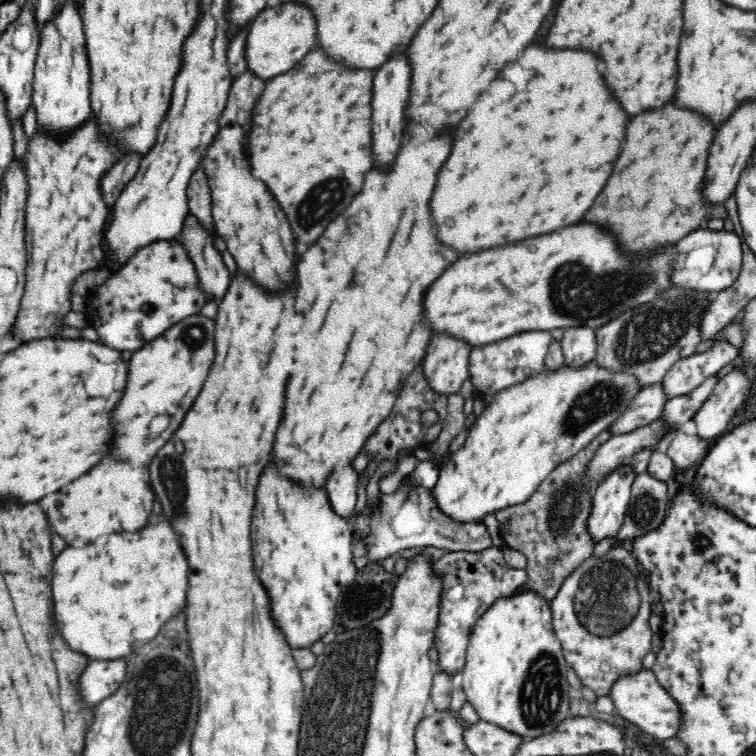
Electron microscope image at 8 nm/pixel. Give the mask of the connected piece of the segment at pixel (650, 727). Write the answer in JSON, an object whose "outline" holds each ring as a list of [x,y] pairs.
{"outline":[[[642,668],[636,674],[622,676],[612,685],[612,690],[608,696],[612,699],[614,712],[619,715],[621,721],[631,722],[655,738],[662,740],[672,738],[679,731],[682,716],[680,709],[678,709],[676,701],[658,683],[651,669]]]}

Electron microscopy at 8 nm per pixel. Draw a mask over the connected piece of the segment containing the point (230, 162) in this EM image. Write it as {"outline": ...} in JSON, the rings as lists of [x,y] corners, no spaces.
{"outline":[[[244,70],[244,74],[232,80],[228,100],[219,120],[220,130],[208,146],[202,164],[209,179],[211,210],[217,234],[226,242],[237,268],[256,285],[278,292],[288,290],[296,278],[294,236],[282,208],[272,198],[264,182],[252,178],[242,146],[246,144],[246,136],[252,130],[252,108],[267,82],[249,70]]]}

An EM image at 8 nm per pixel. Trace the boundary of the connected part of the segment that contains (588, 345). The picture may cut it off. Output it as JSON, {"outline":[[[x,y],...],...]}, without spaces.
{"outline":[[[570,327],[563,329],[561,349],[564,362],[570,368],[582,368],[595,360],[597,340],[595,329],[588,327]]]}

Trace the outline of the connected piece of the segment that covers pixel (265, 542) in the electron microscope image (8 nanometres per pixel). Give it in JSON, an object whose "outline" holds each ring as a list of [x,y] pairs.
{"outline":[[[272,453],[256,486],[251,522],[253,567],[268,593],[271,617],[284,634],[284,641],[288,641],[288,647],[292,651],[310,649],[312,644],[333,631],[338,594],[344,592],[344,588],[355,580],[358,568],[352,559],[353,530],[346,518],[334,512],[326,487],[318,488],[311,482],[302,484],[301,480],[287,478],[277,470],[278,467]]]}

